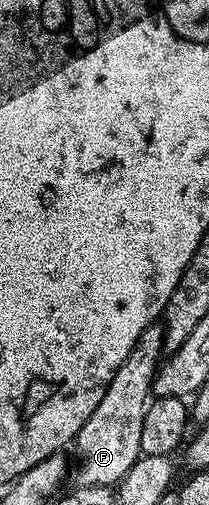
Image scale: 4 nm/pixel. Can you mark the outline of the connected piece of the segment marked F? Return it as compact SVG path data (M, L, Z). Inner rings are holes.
M161 322L154 323L140 333L140 341L132 345L132 353L124 357L124 365L116 369L104 397L100 397L100 405L96 405L92 417L84 421L76 440L78 472L73 482L77 486L113 488L142 455L140 429L144 429L144 413L152 395L154 375L164 357L163 341Z

